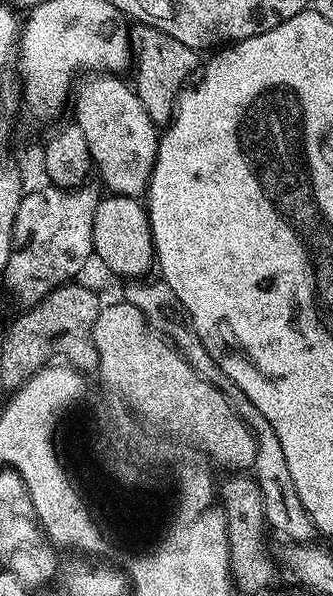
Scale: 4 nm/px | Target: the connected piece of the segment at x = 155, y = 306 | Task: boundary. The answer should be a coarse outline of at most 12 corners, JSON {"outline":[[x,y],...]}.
{"outline":[[161,278],[124,300],[218,387],[254,433],[252,476],[265,523],[287,541],[316,529],[268,418],[204,350],[190,311]]}

